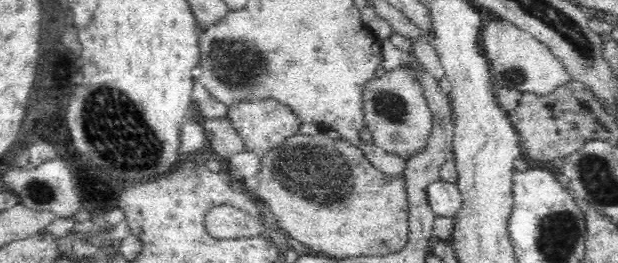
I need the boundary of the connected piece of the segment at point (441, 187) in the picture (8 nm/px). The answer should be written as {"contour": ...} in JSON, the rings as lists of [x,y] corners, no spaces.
{"contour":[[[441,179],[427,185],[428,203],[435,216],[455,218],[463,202],[458,190],[458,183],[445,182]]]}

